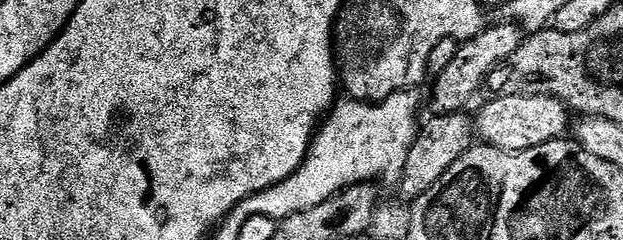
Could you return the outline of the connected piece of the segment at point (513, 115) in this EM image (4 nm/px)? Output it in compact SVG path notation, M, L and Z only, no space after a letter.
M493 96L475 116L475 132L490 148L522 152L564 137L570 109L554 96Z

